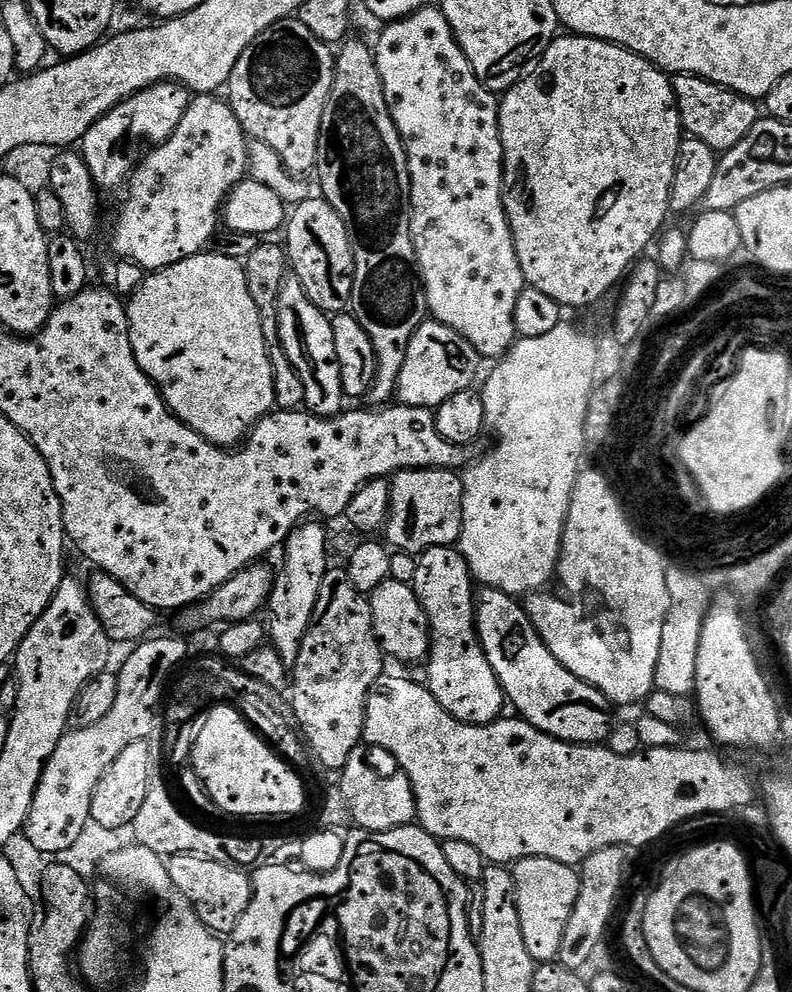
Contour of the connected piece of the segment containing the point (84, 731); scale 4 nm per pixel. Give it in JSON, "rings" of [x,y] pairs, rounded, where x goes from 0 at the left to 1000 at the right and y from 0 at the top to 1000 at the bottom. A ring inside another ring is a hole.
{"rings":[[[199,641],[173,648],[163,656],[168,657],[158,663],[157,670],[149,673],[146,683],[149,704],[144,704],[144,713],[135,718],[134,724],[119,728],[119,732],[107,734],[96,732],[82,738],[81,743],[73,748],[68,760],[56,771],[53,784],[48,788],[43,808],[38,808],[38,821],[33,825],[28,840],[29,846],[35,846],[38,854],[47,855],[51,859],[88,858],[105,845],[106,838],[114,835],[116,825],[114,808],[119,808],[119,796],[124,796],[124,788],[129,788],[134,776],[139,776],[139,772],[144,772],[144,768],[149,768],[149,760],[154,760],[154,756],[159,756],[159,752],[176,746],[187,746],[191,743],[191,738],[197,734],[197,726],[199,730],[199,719],[203,717],[202,701],[206,698],[208,701],[210,691],[213,689],[212,680],[217,676],[221,678],[239,664],[235,646],[226,645],[222,641]]]}

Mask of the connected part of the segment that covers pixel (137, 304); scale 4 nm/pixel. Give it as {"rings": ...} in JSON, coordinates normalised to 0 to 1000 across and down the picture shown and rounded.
{"rings":[[[270,252],[251,254],[249,258],[235,260],[220,268],[203,270],[183,277],[182,287],[164,299],[159,309],[164,345],[174,369],[179,369],[182,376],[197,386],[202,398],[212,406],[212,412],[235,429],[240,429],[250,438],[255,438],[255,442],[260,442],[266,448],[274,448],[278,452],[292,453],[294,450],[302,449],[327,428],[332,419],[340,418],[348,411],[346,373],[338,360],[336,341],[331,337],[331,325],[326,317],[326,308],[321,308],[321,300],[316,300],[316,288],[311,288],[311,276],[304,263],[278,258]]]}

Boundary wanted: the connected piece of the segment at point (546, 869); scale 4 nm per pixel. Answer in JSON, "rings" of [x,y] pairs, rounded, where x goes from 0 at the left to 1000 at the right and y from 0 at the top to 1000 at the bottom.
{"rings":[[[664,865],[653,867],[644,878],[652,894],[652,912],[654,913],[654,929],[659,929],[659,947],[664,949],[664,958],[669,958],[669,966],[678,970],[697,970],[706,965],[710,954],[710,942],[718,935],[722,914],[730,909],[732,896],[731,878],[721,871],[699,869],[694,865]]]}

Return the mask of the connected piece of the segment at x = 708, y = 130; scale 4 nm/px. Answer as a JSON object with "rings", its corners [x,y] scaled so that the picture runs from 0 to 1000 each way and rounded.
{"rings":[[[860,73],[850,76],[847,83],[854,96],[860,130],[872,140],[891,143],[891,147],[900,149],[905,155],[913,155],[917,151],[932,147],[932,143],[937,143],[937,139],[942,139],[956,121],[961,120],[962,113],[953,100],[924,93],[891,79]]]}

